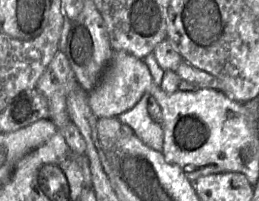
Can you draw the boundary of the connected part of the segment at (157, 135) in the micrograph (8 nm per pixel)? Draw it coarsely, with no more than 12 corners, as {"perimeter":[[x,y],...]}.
{"perimeter":[[142,98],[118,119],[148,147],[161,152],[163,128]]}

